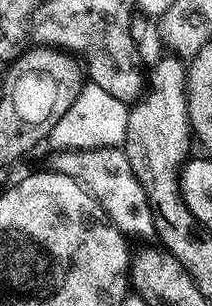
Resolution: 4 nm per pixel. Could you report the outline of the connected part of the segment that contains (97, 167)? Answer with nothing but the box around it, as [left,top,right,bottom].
[50,148,155,237]

